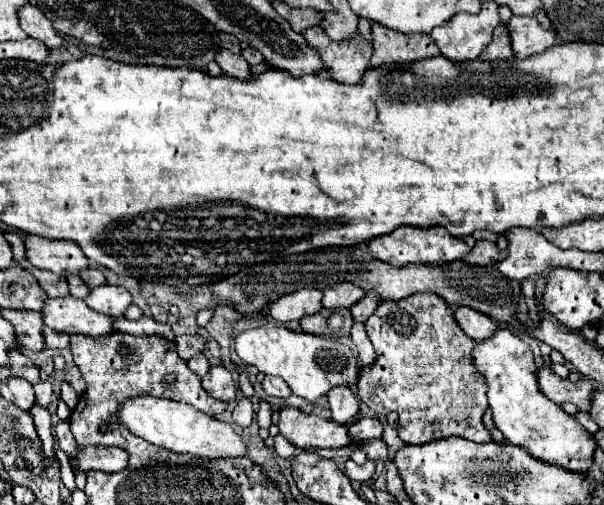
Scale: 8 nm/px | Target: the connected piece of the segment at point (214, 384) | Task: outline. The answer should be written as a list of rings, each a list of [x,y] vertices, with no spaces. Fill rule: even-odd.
[[[211,367],[209,373],[203,377],[203,389],[213,399],[219,399],[219,401],[233,401],[237,393],[233,377],[225,367]]]

